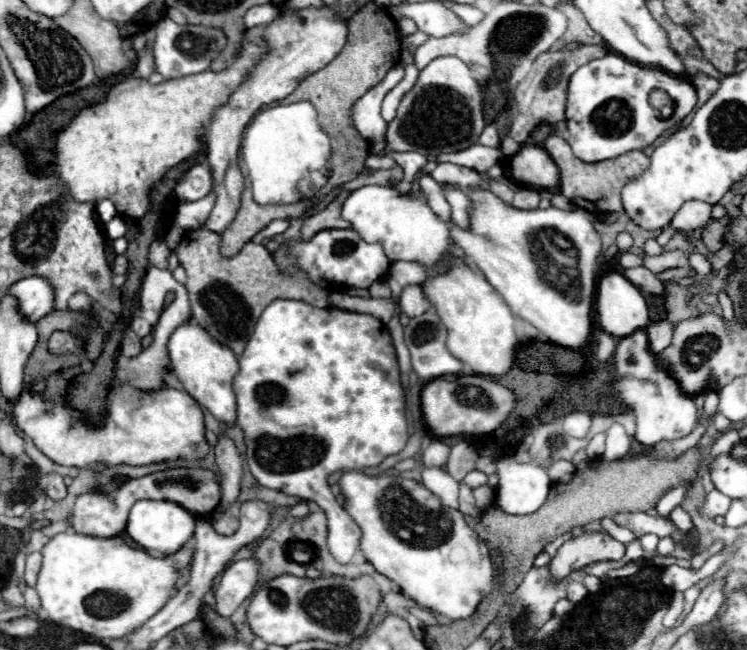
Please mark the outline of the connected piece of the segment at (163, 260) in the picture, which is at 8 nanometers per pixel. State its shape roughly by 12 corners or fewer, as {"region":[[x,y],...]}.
{"region":[[163,240],[149,250],[149,264],[167,268],[171,250]]}

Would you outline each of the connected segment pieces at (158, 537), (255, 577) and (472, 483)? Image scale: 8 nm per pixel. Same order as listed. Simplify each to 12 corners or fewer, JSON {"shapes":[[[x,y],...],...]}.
{"shapes":[[[139,500],[127,532],[169,556],[193,538],[195,516],[179,504]],[[255,560],[229,564],[215,588],[215,608],[231,616],[259,582]],[[473,470],[463,478],[469,488],[487,484],[487,476]]]}

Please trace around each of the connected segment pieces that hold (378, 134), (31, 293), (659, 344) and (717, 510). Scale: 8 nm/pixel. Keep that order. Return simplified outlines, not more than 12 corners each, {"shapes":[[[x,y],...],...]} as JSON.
{"shapes":[[[403,66],[387,72],[351,106],[357,132],[377,142],[385,138],[387,124],[379,108],[385,94],[403,78]],[[23,278],[7,294],[29,322],[53,312],[45,278]],[[651,322],[647,326],[651,350],[663,352],[671,344],[673,324]],[[713,490],[701,504],[705,518],[725,514],[731,498]]]}

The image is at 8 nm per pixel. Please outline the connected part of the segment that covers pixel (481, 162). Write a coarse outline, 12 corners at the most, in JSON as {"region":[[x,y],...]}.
{"region":[[473,144],[461,152],[437,156],[437,162],[487,172],[505,154],[501,148]]}

